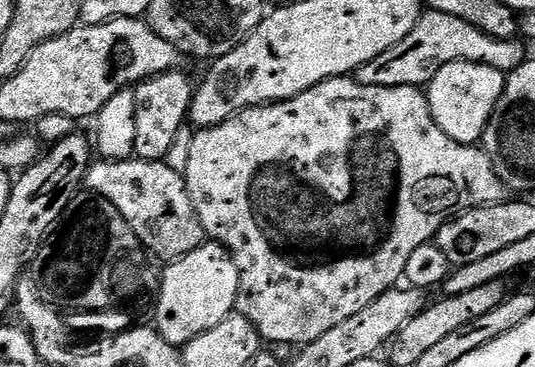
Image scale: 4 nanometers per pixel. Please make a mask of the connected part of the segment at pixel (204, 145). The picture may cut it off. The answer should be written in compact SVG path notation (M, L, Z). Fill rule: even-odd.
M353 77L328 79L290 99L284 99L278 103L264 103L262 107L249 107L246 111L238 111L227 121L223 121L214 127L200 128L196 134L197 136L189 143L189 152L185 155L185 167L183 166L187 193L191 197L191 205L195 205L195 213L199 213L199 221L203 225L206 236L212 242L219 243L227 248L239 269L241 276L239 277L236 314L247 317L247 321L251 321L251 325L255 325L255 329L260 333L266 344L297 343L296 345L304 345L315 341L315 337L323 337L323 333L327 333L327 329L335 329L335 325L339 325L339 321L347 321L347 317L355 317L355 313L359 313L359 309L367 309L367 305L371 305L371 301L375 301L386 291L394 290L402 282L411 253L415 253L415 249L419 249L419 245L436 240L439 228L448 223L453 216L461 215L464 211L470 211L476 207L504 203L507 199L507 188L503 185L503 181L499 181L499 173L495 173L495 165L491 165L487 152L477 145L451 141L451 137L447 137L447 133L443 133L443 129L439 129L439 125L435 125L435 117L431 117L426 92L420 87L372 87L371 85L358 83L356 78Z

